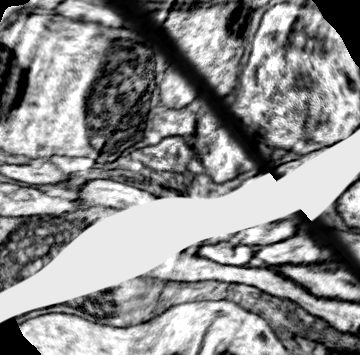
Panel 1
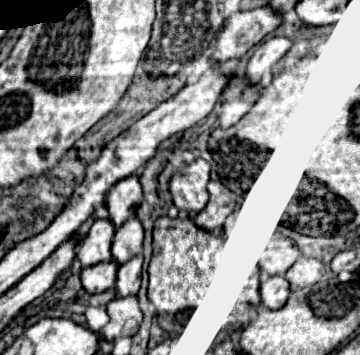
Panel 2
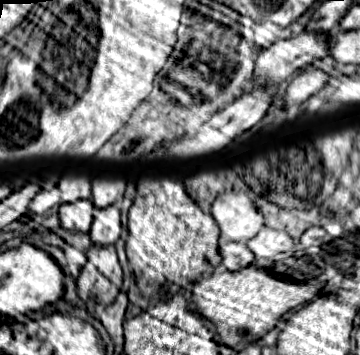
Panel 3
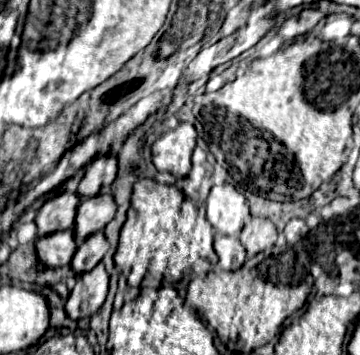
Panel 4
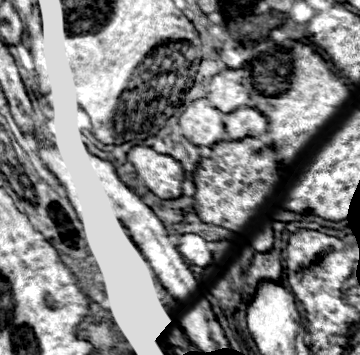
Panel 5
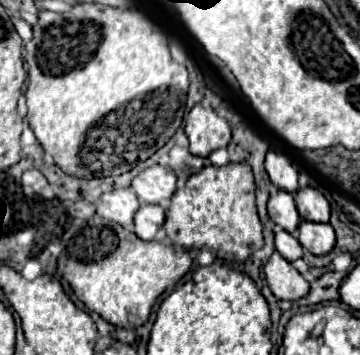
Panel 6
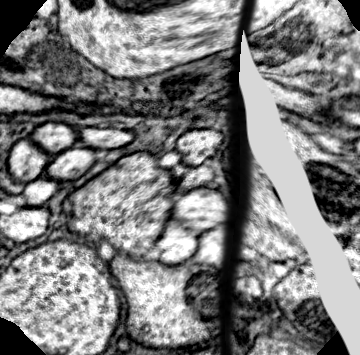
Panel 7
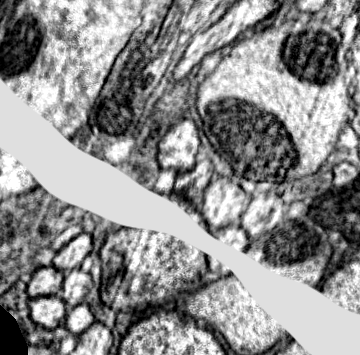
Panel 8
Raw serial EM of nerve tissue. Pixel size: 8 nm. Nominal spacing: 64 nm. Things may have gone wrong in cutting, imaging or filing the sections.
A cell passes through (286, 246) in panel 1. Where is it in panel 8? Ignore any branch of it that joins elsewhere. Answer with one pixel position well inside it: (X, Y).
(48, 282)

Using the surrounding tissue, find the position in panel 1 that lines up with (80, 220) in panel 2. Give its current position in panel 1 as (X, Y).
(282, 278)

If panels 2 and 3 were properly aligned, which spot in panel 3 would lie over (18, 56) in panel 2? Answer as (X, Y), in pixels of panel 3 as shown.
(36, 40)

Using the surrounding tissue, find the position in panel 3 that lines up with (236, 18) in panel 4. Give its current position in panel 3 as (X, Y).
(255, 70)

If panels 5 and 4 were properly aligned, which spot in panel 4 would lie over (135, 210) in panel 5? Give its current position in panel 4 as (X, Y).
(135, 123)

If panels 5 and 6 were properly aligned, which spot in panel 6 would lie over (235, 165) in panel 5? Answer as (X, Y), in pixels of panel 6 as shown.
(190, 210)

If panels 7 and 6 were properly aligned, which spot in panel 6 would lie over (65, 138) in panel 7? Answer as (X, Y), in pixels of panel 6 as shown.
(308, 205)

